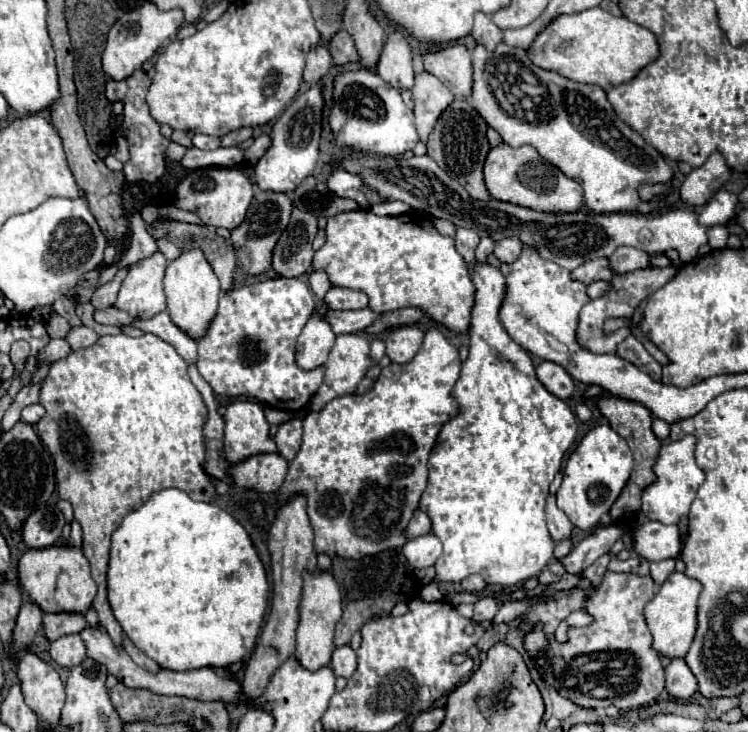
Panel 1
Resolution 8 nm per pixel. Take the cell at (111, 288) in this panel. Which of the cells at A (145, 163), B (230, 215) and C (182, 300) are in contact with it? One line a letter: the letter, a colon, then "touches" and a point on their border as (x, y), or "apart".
A: apart
B: apart
C: apart

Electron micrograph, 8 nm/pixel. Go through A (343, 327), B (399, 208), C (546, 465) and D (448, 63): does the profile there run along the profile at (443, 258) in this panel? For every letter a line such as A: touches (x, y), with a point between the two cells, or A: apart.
A: touches (374, 309)
B: touches (386, 215)
C: touches (472, 304)
D: apart

